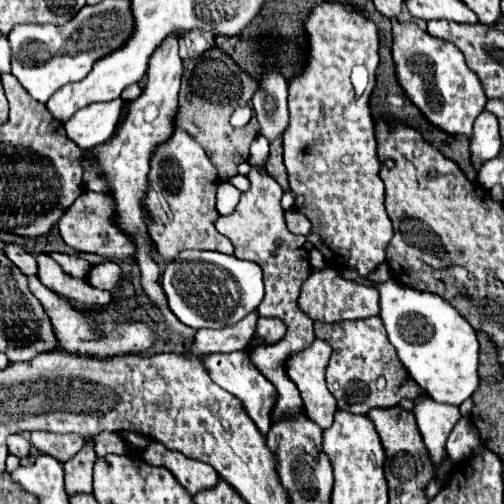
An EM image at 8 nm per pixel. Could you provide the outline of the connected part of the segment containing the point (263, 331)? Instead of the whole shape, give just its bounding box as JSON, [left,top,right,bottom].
[256,317,286,343]

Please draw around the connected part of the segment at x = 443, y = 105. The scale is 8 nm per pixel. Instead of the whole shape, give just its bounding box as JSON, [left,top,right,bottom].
[392,23,486,135]

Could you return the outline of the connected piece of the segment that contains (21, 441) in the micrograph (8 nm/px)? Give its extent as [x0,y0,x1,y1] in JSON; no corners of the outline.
[8,435,30,457]

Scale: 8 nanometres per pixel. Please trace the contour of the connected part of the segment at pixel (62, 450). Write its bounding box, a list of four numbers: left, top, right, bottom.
[30,431,86,463]

